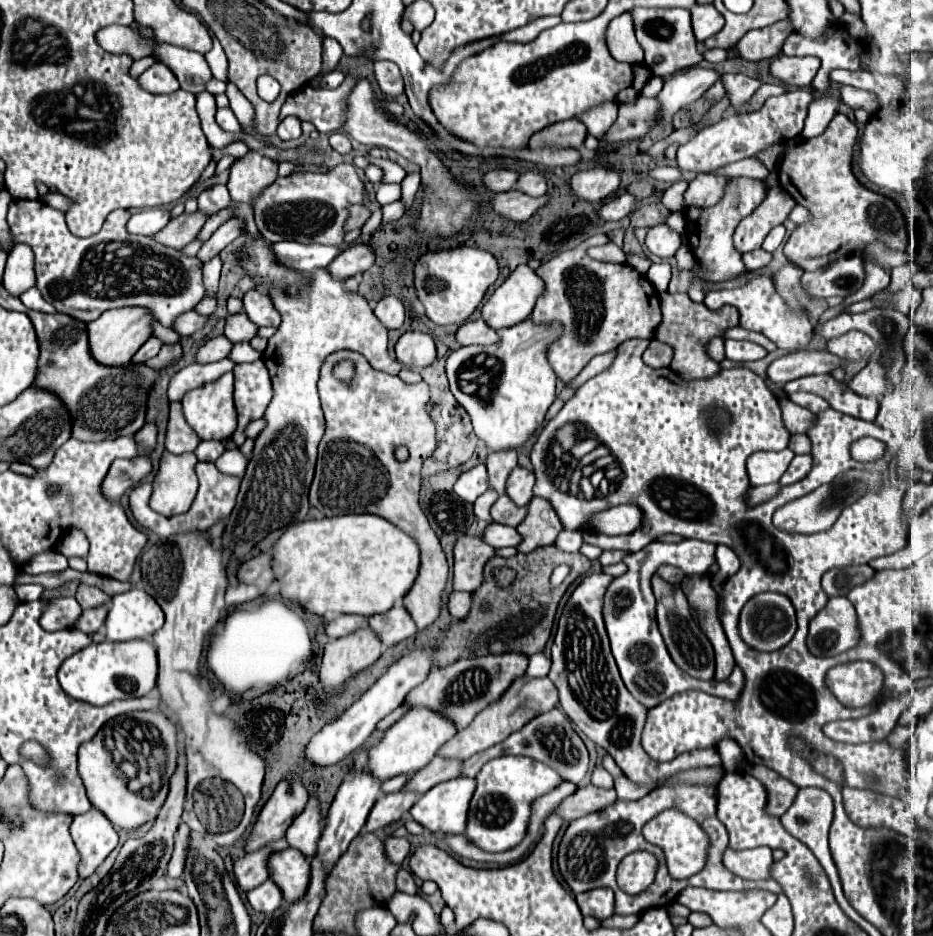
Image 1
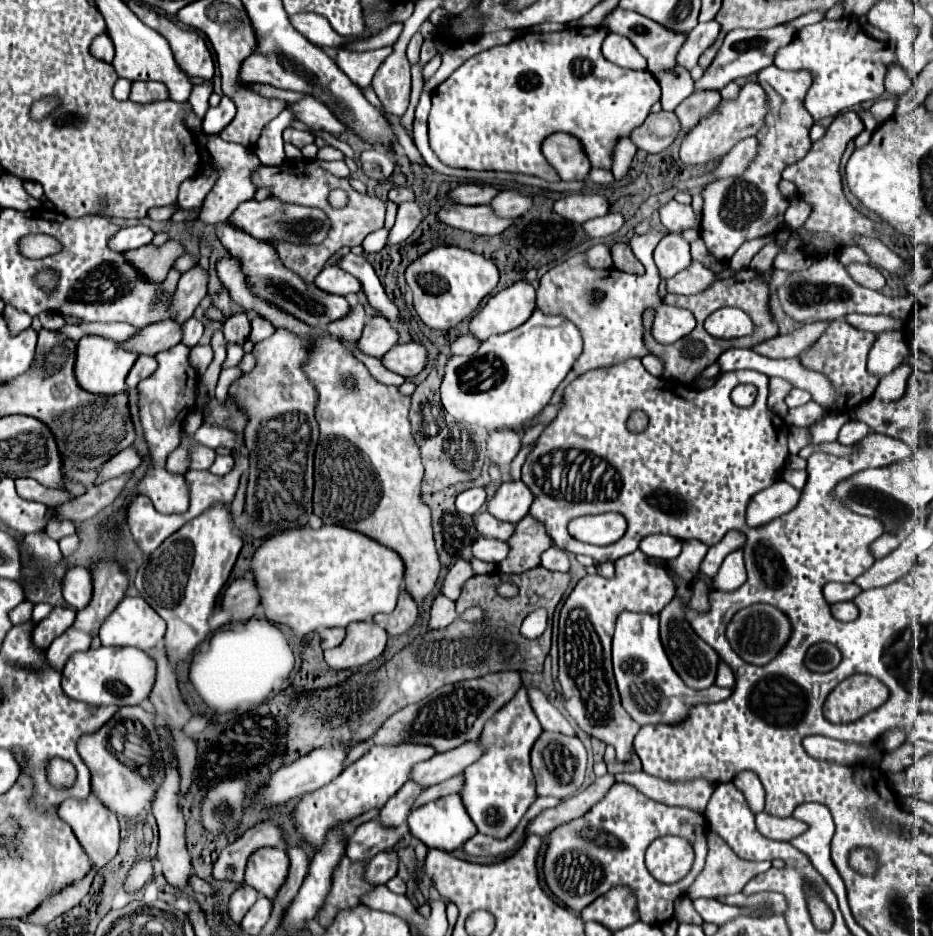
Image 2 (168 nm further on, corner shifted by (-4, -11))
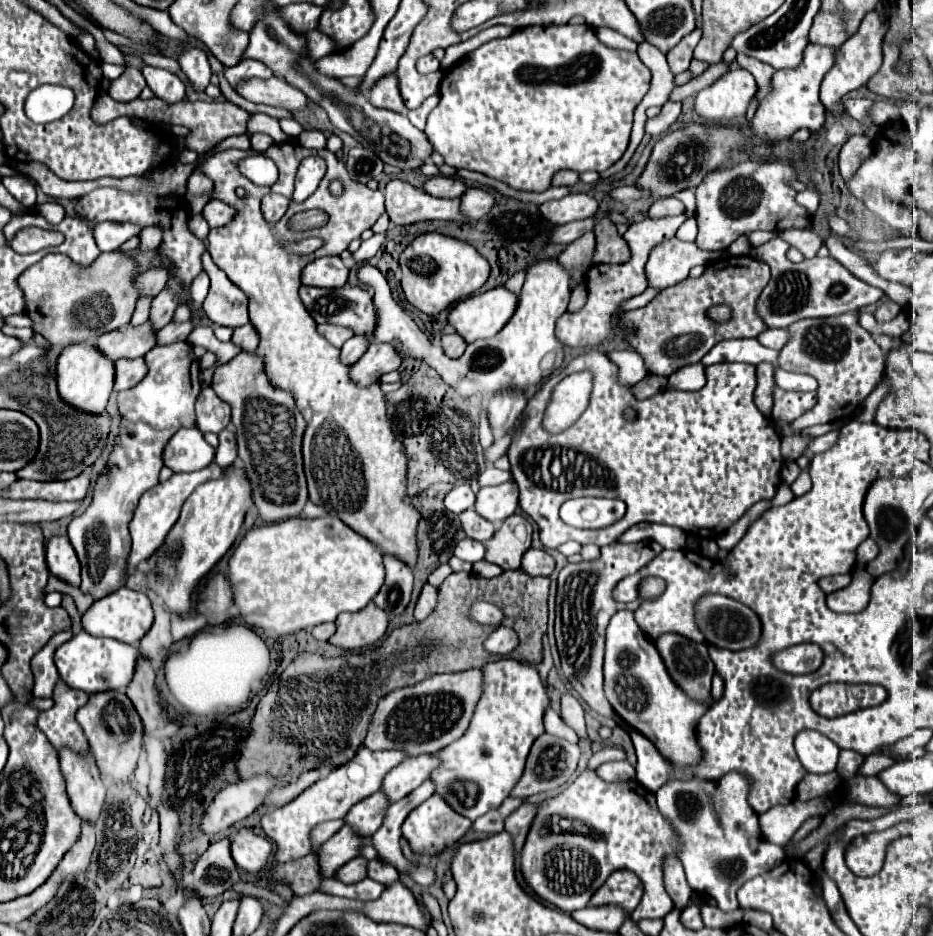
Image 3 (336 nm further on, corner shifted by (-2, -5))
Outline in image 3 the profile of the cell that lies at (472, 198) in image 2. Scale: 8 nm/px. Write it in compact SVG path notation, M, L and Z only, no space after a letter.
M434 176L428 178L422 186L422 190L436 198L460 198L466 190L464 182L460 178L446 178L446 176Z

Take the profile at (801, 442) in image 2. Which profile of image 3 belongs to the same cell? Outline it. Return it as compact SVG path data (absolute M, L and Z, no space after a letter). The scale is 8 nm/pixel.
M846 312L830 318L804 318L786 328L790 338L780 350L778 366L788 372L810 374L818 380L818 402L812 410L792 422L794 430L826 422L854 420L864 400L882 382L884 352L872 336L860 326L858 312Z

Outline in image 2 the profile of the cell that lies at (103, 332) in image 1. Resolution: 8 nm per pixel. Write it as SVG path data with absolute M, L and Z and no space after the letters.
M84 336L78 342L78 360L76 360L76 374L78 384L94 394L114 394L126 390L126 376L134 366L138 354L126 350L122 344L112 342L102 336Z

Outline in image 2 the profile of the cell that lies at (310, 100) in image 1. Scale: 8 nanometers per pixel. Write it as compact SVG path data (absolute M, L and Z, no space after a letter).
M284 110L262 130L262 136L256 144L256 154L260 156L264 166L278 166L286 160L282 134L294 122L294 118L296 116L290 110Z

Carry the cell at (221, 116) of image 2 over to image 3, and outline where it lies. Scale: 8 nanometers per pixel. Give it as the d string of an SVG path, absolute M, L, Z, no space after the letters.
M246 58L244 62L232 66L232 68L226 68L226 80L234 86L236 82L244 80L244 78L270 78L272 76L272 70L268 66L262 66L260 60L252 60L252 58Z

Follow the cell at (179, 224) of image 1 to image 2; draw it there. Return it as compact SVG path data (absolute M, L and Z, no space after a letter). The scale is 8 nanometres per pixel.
M168 240L162 246L154 246L154 244L146 244L138 250L130 250L126 252L126 256L130 256L132 264L142 268L146 272L146 276L150 276L152 280L164 280L168 270L172 268L172 264L184 254L184 246L176 240Z

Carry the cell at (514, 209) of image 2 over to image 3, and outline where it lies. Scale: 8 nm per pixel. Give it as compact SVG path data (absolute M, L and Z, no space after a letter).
M468 188L464 196L460 196L460 212L470 220L482 218L484 214L490 212L492 206L494 206L494 198L480 188Z

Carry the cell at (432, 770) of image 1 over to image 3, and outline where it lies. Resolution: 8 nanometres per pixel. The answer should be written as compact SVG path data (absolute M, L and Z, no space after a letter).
M376 792L364 798L362 802L358 802L356 806L352 806L352 810L348 810L348 814L344 816L344 824L356 830L358 836L368 838L378 830L386 808L388 808L388 800L384 798L382 792Z

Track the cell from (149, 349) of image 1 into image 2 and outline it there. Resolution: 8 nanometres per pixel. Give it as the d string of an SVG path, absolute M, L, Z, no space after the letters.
M140 356L140 358L136 360L136 364L134 364L134 368L130 370L130 376L126 378L128 388L136 388L142 378L150 376L150 374L156 370L156 366L158 366L158 364L156 364L156 358L154 358L154 356Z

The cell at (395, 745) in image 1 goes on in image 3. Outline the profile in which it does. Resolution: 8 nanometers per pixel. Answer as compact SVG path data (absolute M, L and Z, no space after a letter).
M362 746L358 750L358 754L348 764L344 764L340 768L334 768L326 778L320 778L318 782L314 782L310 788L306 788L290 804L286 804L282 808L268 810L262 816L260 826L266 832L266 836L276 844L274 858L278 862L290 862L290 860L296 860L296 858L302 858L302 856L310 854L310 830L320 822L344 818L344 814L356 802L360 802L360 800L368 798L370 794L378 792L380 782L384 780L384 776L394 766L398 766L404 758L406 758L406 754L400 754L398 750L372 752L372 750Z

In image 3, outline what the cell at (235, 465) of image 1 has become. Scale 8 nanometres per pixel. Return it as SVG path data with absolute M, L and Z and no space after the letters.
M224 428L224 430L218 434L218 438L220 438L220 444L218 444L218 448L216 448L216 458L214 458L214 462L216 462L220 468L228 468L228 466L232 466L234 460L236 460L236 436L234 436L232 430Z

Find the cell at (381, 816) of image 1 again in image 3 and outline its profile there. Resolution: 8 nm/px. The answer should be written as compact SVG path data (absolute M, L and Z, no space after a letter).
M342 826L328 842L320 846L318 854L318 864L320 864L320 874L324 878L334 876L334 872L344 866L348 860L358 856L358 850L362 844L368 844L368 838L360 838L350 826Z

